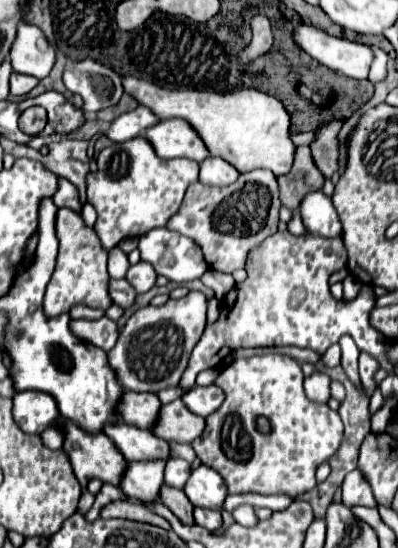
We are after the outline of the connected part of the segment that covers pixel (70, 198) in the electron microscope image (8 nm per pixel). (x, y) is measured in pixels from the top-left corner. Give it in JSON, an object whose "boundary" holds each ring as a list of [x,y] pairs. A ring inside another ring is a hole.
{"boundary":[[[60,178],[58,192],[54,194],[52,200],[54,200],[54,204],[56,204],[58,208],[66,206],[66,208],[70,208],[70,210],[74,210],[74,212],[80,212],[80,210],[82,210],[82,204],[78,202],[78,192],[76,192],[76,188],[74,188],[68,180],[64,180],[64,178]]]}

